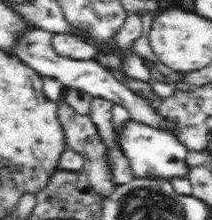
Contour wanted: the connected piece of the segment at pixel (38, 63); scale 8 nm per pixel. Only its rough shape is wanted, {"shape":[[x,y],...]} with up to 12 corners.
{"shape":[[31,27],[16,54],[42,77],[124,107],[151,127],[167,124],[96,58],[54,50],[51,33]]}

